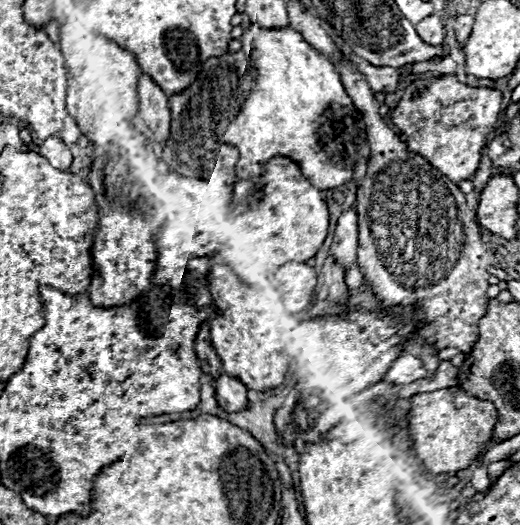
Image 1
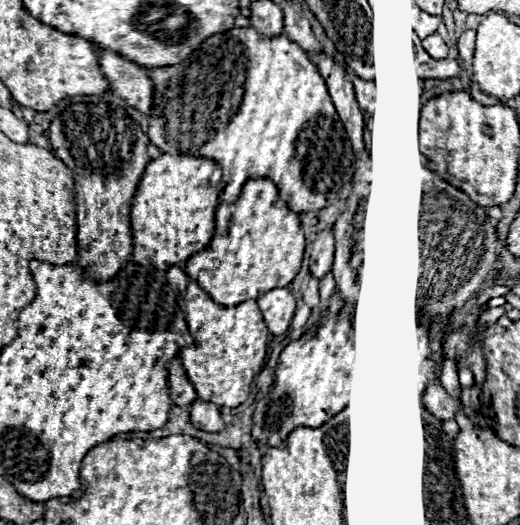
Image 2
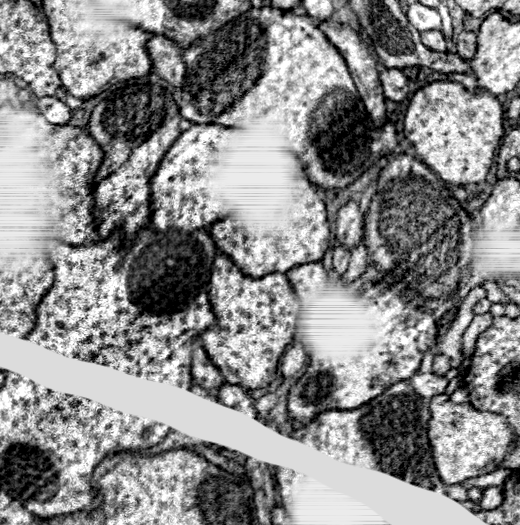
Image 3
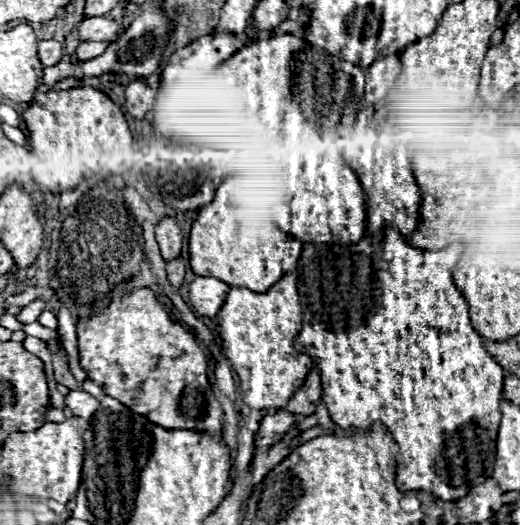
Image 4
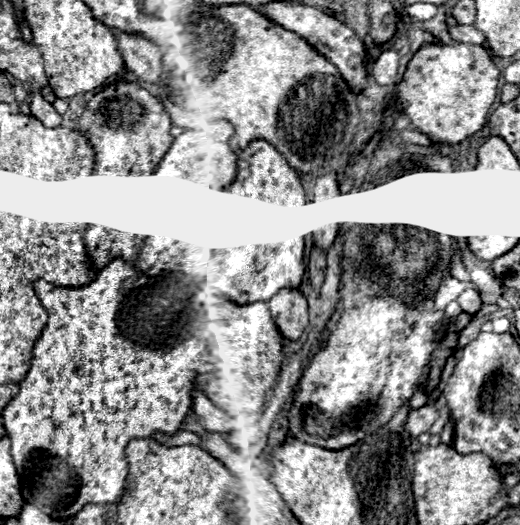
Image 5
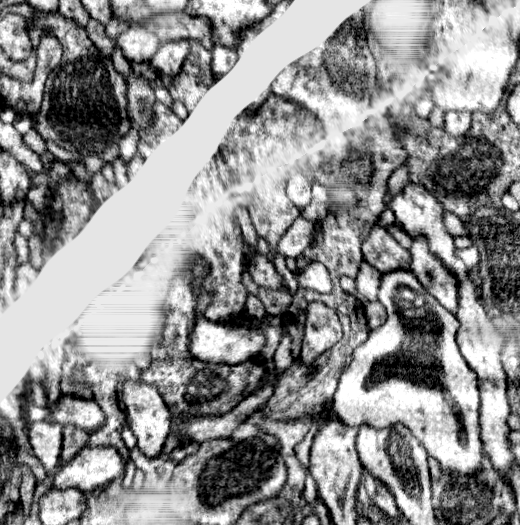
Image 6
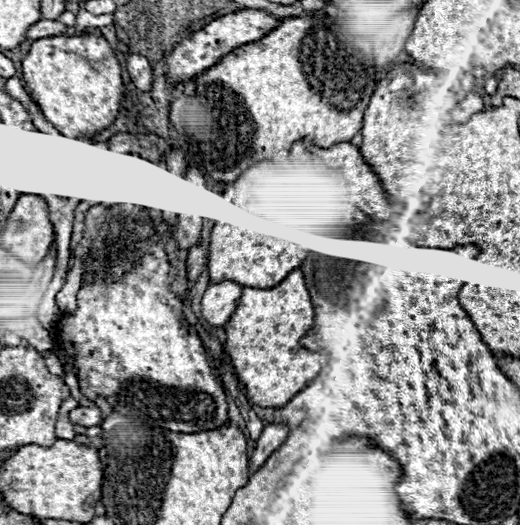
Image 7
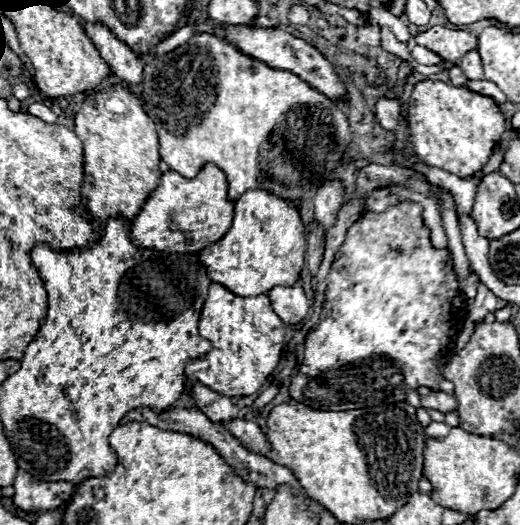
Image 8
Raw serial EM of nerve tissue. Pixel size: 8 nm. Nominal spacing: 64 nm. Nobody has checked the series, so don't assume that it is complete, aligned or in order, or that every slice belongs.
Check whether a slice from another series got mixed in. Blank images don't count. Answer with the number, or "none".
6

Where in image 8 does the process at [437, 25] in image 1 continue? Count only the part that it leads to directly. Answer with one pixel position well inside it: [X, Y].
[423, 56]

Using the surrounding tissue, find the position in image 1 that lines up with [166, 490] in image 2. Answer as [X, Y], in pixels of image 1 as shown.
[198, 476]

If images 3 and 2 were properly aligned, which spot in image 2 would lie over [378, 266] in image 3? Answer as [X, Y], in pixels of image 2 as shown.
[343, 282]

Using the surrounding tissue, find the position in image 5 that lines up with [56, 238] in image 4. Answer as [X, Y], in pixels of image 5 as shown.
[454, 245]

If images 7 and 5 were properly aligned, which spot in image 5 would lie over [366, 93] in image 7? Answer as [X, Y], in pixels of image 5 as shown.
[163, 95]

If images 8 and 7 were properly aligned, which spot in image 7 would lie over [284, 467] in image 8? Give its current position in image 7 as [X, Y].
[238, 495]

